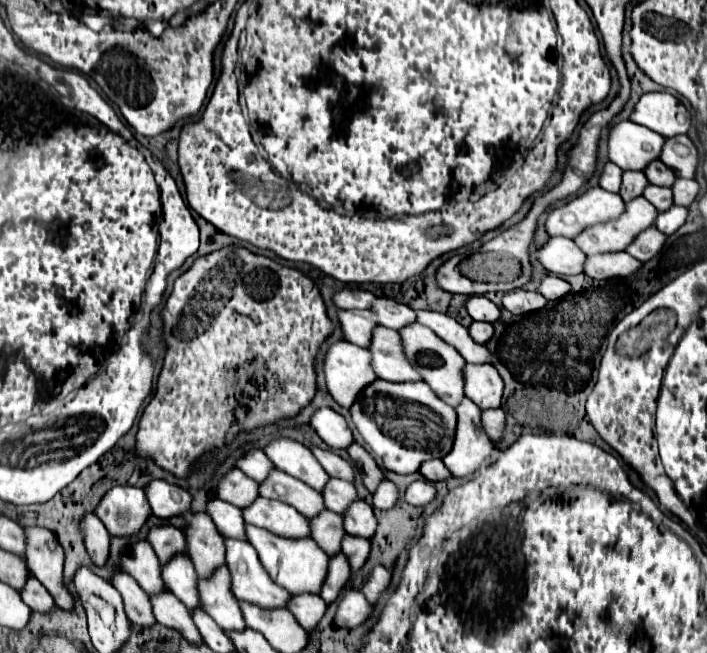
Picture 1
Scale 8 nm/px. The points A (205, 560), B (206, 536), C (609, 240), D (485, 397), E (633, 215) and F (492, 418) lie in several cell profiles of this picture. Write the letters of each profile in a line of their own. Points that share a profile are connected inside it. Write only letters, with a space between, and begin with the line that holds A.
A B
C E
D
F

